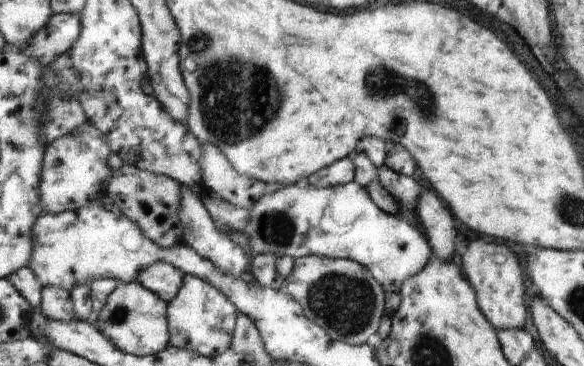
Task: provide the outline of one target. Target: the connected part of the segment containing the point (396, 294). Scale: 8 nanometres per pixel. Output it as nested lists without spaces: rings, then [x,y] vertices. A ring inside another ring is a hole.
[[[354,180],[344,185],[335,185],[319,189],[307,185],[305,188],[289,185],[281,187],[273,194],[261,197],[248,210],[248,221],[242,231],[247,234],[251,255],[270,254],[275,258],[291,256],[299,258],[307,255],[317,255],[332,259],[349,259],[366,266],[378,282],[385,288],[386,312],[385,316],[392,317],[402,302],[402,286],[409,277],[421,272],[430,262],[432,248],[429,240],[411,226],[409,222],[391,216],[370,197],[370,193]]]

